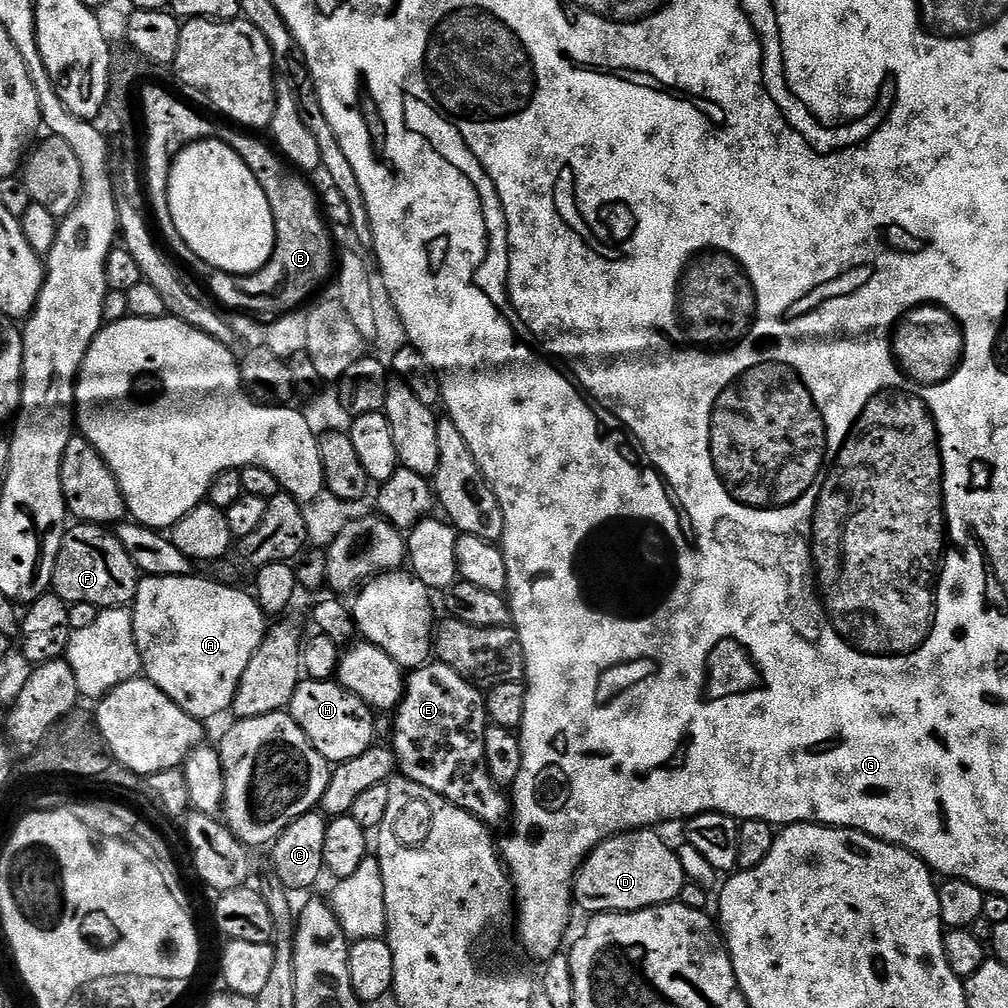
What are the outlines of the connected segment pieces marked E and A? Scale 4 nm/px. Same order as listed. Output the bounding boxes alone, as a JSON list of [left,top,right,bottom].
[[390,662,510,830],[131,574,270,722]]

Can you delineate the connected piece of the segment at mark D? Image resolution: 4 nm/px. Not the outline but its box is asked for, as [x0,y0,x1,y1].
[572,830,686,914]

